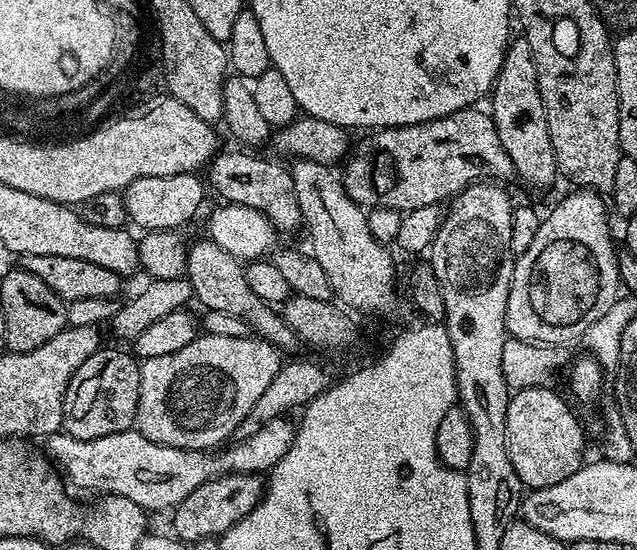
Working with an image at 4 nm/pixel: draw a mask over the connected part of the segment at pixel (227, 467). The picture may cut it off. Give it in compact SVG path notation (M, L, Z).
M287 417L270 420L270 424L254 432L250 440L232 442L216 452L221 454L212 450L163 446L152 442L135 428L114 436L102 436L98 440L78 440L61 432L51 435L46 445L51 461L63 471L71 485L73 482L76 486L100 490L96 492L101 495L117 494L119 498L134 500L134 504L146 512L172 512L182 504L182 500L186 500L186 496L190 496L190 492L194 492L194 488L202 488L202 484L212 478L219 478L222 474L263 475L273 470L282 456L286 456L296 435L296 426L288 421Z

